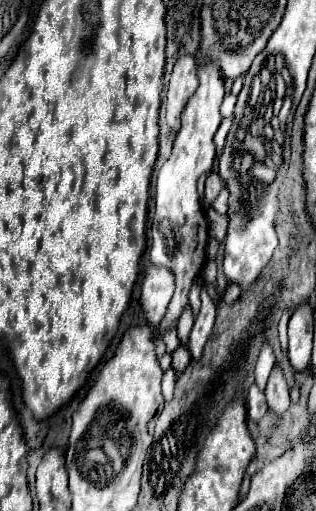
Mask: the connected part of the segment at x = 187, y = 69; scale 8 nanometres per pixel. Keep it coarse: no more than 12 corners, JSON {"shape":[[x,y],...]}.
{"shape":[[179,56],[167,88],[167,124],[173,132],[197,90],[197,62]]}

